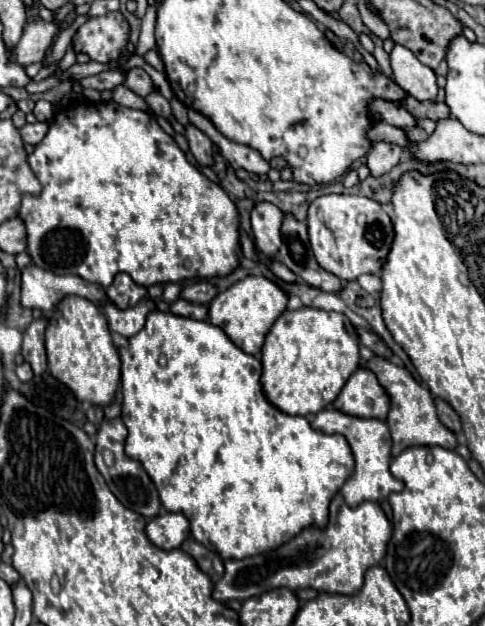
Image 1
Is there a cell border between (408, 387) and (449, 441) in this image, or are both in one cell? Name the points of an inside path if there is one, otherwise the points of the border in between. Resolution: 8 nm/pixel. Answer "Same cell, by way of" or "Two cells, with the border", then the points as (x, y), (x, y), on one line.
Same cell, by way of (432, 412), (435, 425)

